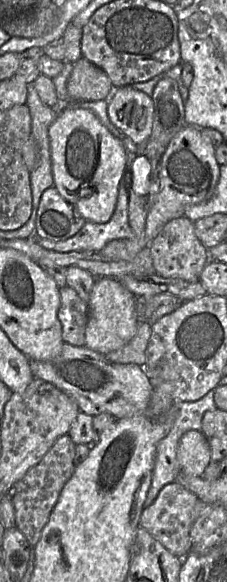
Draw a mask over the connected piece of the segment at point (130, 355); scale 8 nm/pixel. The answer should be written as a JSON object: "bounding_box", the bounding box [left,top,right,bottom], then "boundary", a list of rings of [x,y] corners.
{"bounding_box":[104,322,151,366],"boundary":[[[139,322],[137,333],[132,340],[120,349],[104,355],[106,360],[115,364],[144,366],[146,363],[146,349],[150,335],[151,323]]]}

